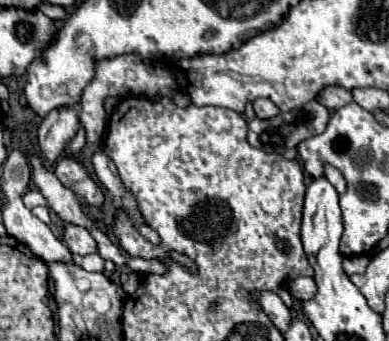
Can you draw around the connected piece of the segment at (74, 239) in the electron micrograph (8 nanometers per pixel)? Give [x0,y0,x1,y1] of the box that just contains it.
[63,224,97,256]

